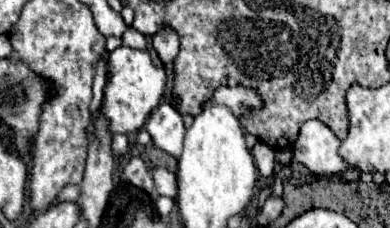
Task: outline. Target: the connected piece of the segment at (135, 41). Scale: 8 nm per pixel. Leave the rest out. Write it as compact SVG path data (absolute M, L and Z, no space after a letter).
M128 28L122 36L122 42L124 42L124 46L136 48L136 50L146 50L146 38L136 28Z

